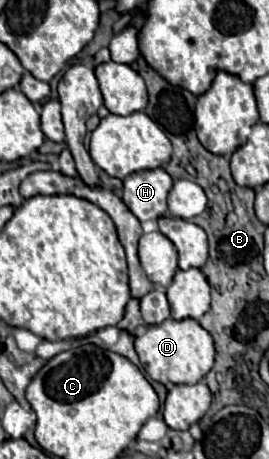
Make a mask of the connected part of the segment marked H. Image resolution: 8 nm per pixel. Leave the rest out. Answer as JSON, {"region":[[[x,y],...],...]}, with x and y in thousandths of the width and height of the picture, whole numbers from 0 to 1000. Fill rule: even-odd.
{"region":[[[602,366],[498,375],[454,397],[454,436],[476,458],[520,479],[587,479],[625,471],[617,427],[639,410],[639,388]]]}

